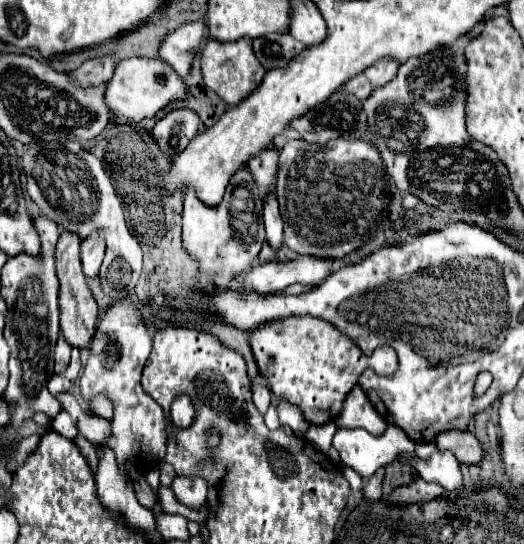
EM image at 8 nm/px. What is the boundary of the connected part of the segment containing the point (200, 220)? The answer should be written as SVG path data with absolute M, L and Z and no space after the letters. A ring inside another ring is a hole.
M246 166L230 178L224 200L214 208L198 202L194 190L186 192L182 212L182 240L184 248L198 258L200 270L210 272L216 284L222 284L236 274L244 274L250 268L252 260L266 242L266 234L262 222L262 194L256 182L252 182L252 174L248 174Z

